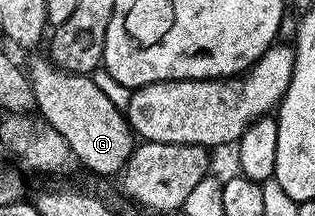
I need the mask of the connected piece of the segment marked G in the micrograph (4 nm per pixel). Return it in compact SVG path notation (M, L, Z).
M48 57L33 58L27 65L28 78L31 88L34 90L37 101L36 113L45 119L45 123L55 128L59 136L69 146L69 153L74 159L77 158L89 170L94 170L97 174L120 175L122 168L127 164L127 160L133 154L135 145L135 135L129 129L129 119L99 88L99 84L88 74L72 74L66 70L61 70L54 62L50 62Z

